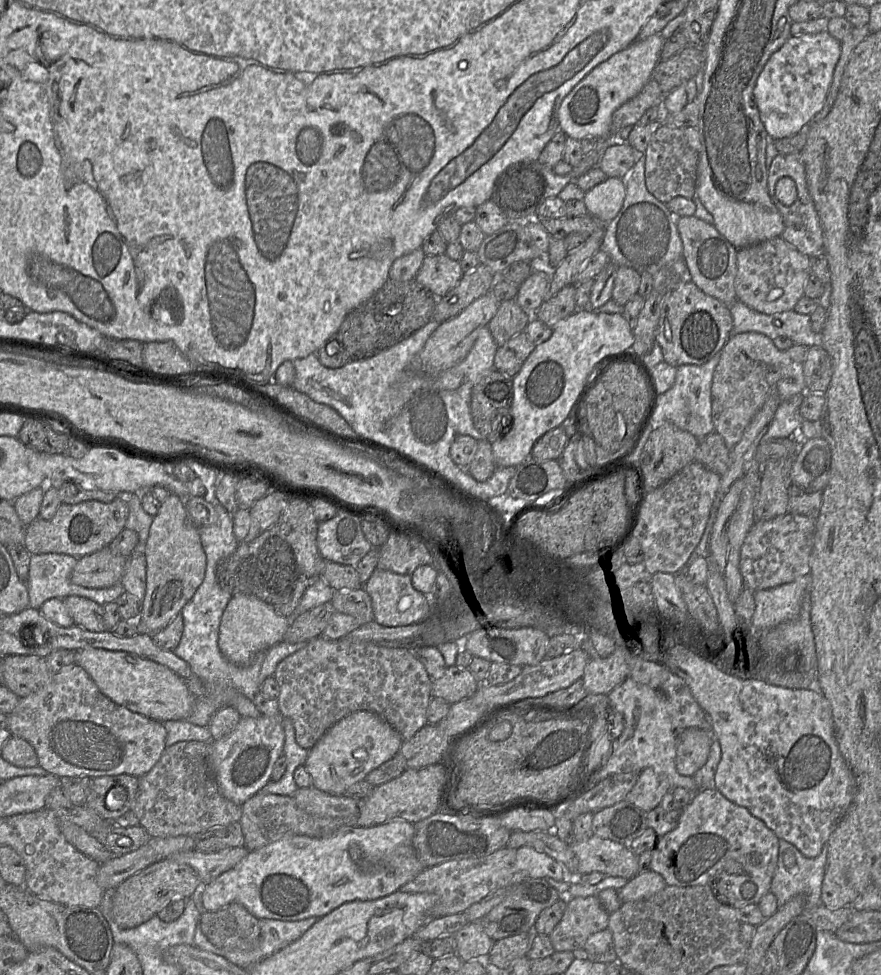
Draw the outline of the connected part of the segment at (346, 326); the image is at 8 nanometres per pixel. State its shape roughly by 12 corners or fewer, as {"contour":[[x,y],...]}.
{"contour":[[388,279],[338,329],[350,360],[432,318],[437,299]]}

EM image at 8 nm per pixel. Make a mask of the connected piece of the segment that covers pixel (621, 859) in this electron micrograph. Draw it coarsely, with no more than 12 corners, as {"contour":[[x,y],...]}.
{"contour":[[592,835],[569,844],[577,875],[627,880],[639,856],[628,845]]}

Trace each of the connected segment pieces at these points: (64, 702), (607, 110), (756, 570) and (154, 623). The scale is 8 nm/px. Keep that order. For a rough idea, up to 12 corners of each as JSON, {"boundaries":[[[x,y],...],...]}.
{"boundaries":[[[77,664],[7,714],[62,777],[149,772],[156,720],[106,697]],[[638,39],[562,100],[559,130],[607,137],[651,79],[663,43]],[[815,520],[756,521],[741,548],[743,587],[808,575]],[[184,499],[160,503],[143,546],[138,632],[154,634],[204,579]]]}

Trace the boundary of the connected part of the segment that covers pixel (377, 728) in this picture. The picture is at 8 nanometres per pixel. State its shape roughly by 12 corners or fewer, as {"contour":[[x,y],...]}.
{"contour":[[354,712],[310,749],[314,788],[342,796],[392,759],[403,739]]}

